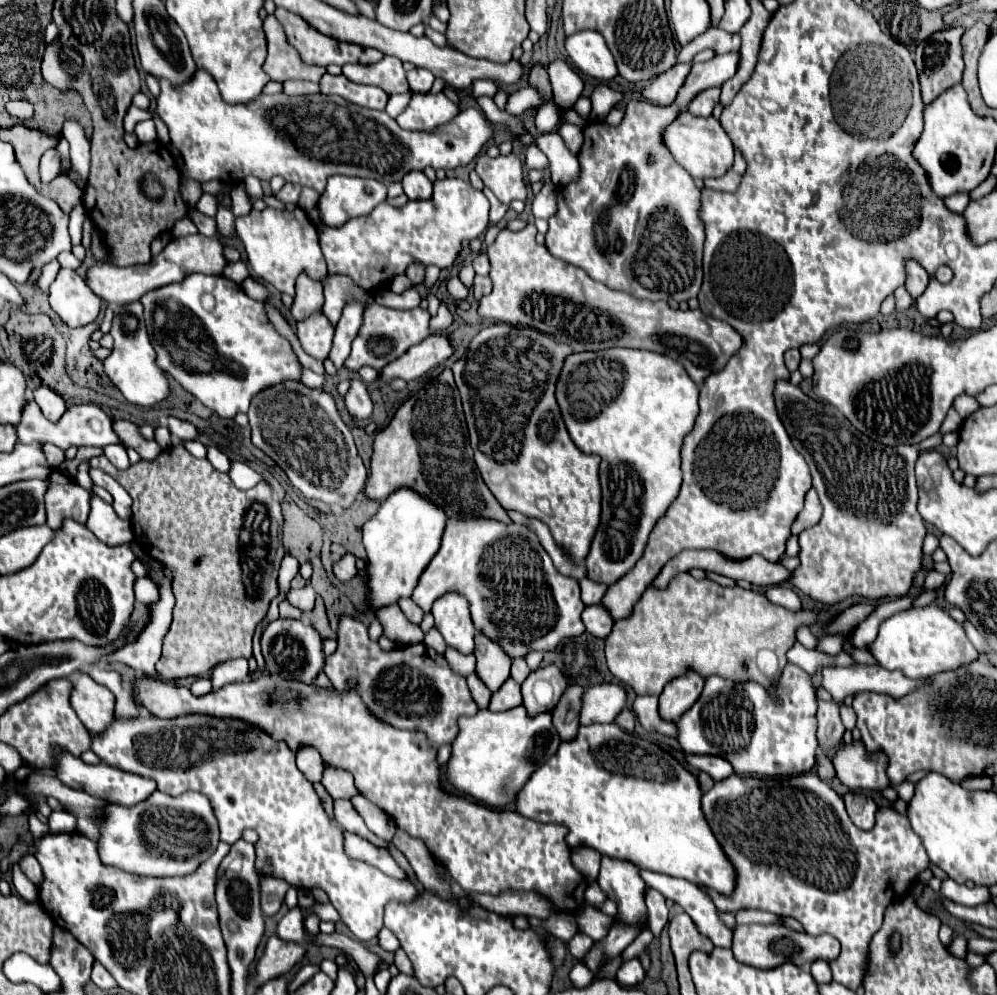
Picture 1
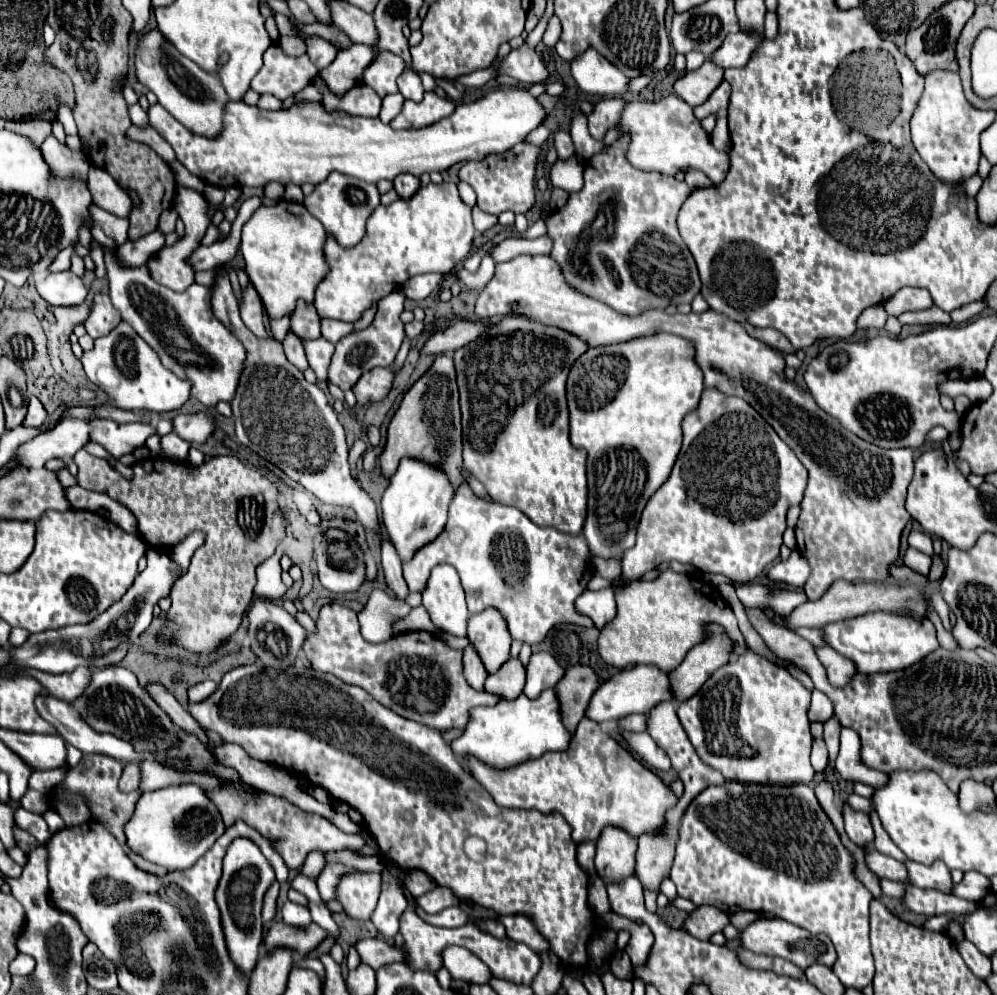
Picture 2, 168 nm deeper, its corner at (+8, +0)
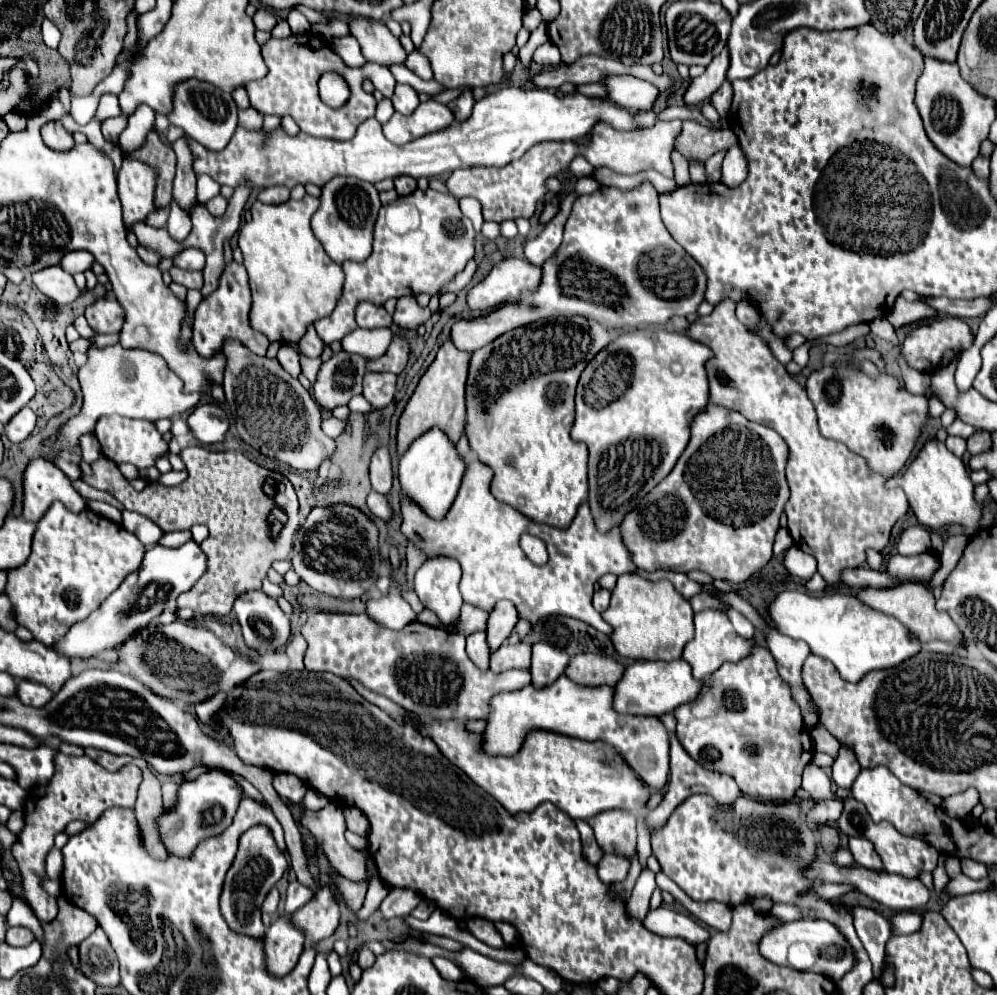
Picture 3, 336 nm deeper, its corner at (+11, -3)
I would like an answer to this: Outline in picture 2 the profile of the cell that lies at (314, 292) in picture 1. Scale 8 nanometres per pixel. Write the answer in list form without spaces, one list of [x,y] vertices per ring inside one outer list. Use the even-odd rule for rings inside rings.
[[[298,303],[294,315],[290,317],[292,331],[302,335],[302,339],[318,339],[320,337],[320,317],[314,311],[312,303]]]

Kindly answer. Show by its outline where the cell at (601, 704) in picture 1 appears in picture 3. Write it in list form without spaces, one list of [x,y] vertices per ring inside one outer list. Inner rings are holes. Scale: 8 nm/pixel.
[[[679,658],[679,660],[671,660],[671,662],[649,662],[649,660],[637,660],[635,664],[631,664],[623,678],[619,680],[617,688],[615,688],[615,702],[613,708],[621,714],[653,714],[653,716],[661,716],[665,712],[673,712],[675,708],[679,708],[681,704],[693,702],[699,694],[699,690],[703,690],[703,682],[705,680],[697,680],[691,672],[691,666]]]

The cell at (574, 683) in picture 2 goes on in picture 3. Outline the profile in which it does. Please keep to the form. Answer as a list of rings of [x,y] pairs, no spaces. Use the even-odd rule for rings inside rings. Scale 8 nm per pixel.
[[[579,654],[569,662],[565,674],[583,686],[615,686],[615,682],[623,676],[623,670],[625,666],[615,658],[601,654]]]

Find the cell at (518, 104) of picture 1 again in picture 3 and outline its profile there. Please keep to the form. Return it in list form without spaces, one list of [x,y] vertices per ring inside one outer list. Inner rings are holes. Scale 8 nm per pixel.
[[[600,82],[579,85],[576,87],[576,92],[588,97],[607,98],[607,89]]]

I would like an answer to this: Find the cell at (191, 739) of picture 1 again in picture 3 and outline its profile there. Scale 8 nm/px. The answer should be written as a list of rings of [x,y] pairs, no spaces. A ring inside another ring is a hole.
[[[17,680],[17,696],[23,704],[39,708],[39,706],[45,706],[53,698],[53,692],[47,690],[47,686],[43,686],[43,684]]]

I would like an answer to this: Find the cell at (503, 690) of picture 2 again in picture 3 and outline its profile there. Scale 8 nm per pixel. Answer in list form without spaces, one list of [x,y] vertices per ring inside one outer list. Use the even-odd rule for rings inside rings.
[[[501,644],[495,652],[491,652],[491,670],[505,672],[511,668],[529,668],[531,662],[531,644]]]

